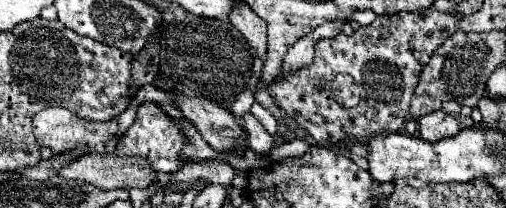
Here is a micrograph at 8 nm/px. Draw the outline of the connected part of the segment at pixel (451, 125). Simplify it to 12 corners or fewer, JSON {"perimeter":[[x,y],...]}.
{"perimeter":[[433,111],[419,119],[419,137],[439,141],[459,133],[457,119]]}

